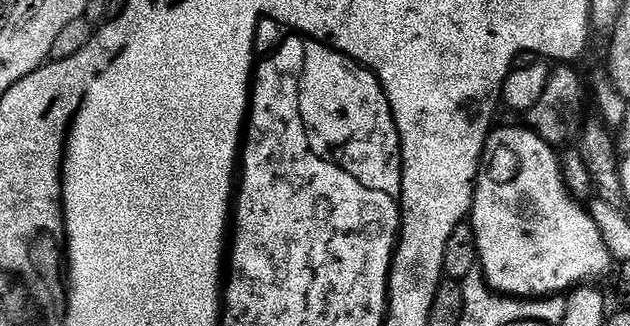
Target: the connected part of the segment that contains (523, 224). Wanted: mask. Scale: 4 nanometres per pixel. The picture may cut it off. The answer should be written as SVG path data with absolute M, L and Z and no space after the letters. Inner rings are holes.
M524 125L499 127L489 134L484 143L470 212L478 267L484 273L488 288L498 295L511 295L513 299L542 299L567 293L589 281L600 281L596 279L602 278L614 267L614 260L602 241L597 225L568 192L562 163L552 144Z

